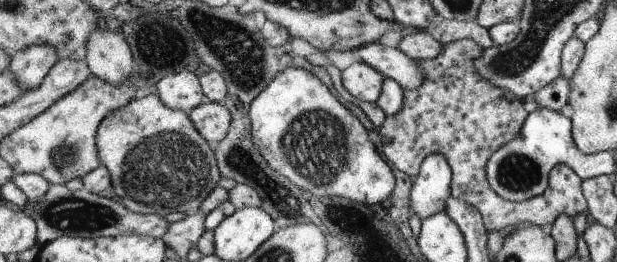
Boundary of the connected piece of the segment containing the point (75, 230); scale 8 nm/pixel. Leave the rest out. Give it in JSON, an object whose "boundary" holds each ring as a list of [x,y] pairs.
{"boundary":[[[52,183],[49,192],[34,201],[22,212],[29,215],[37,223],[38,241],[43,246],[60,237],[76,237],[81,239],[95,239],[100,237],[130,236],[133,233],[145,237],[162,238],[170,223],[157,214],[145,215],[133,213],[121,202],[99,196],[88,189],[77,191],[66,188],[66,185]]]}

